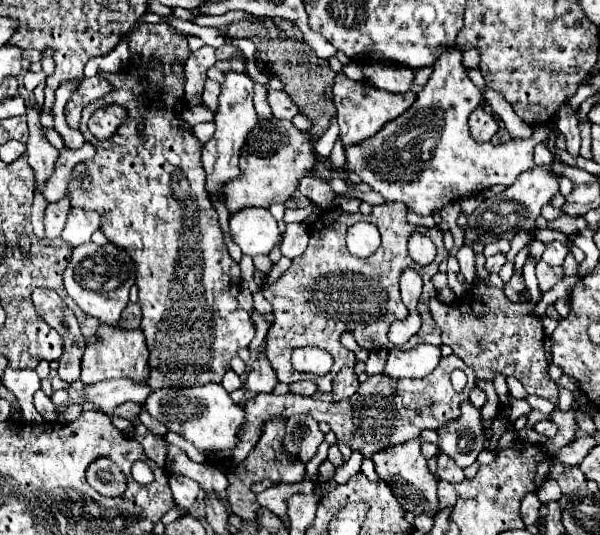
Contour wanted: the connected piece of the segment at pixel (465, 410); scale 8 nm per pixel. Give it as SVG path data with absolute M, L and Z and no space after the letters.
M470 402L462 404L460 418L438 430L438 448L442 448L442 452L460 468L468 468L476 462L478 454L484 450L484 440L480 412Z

